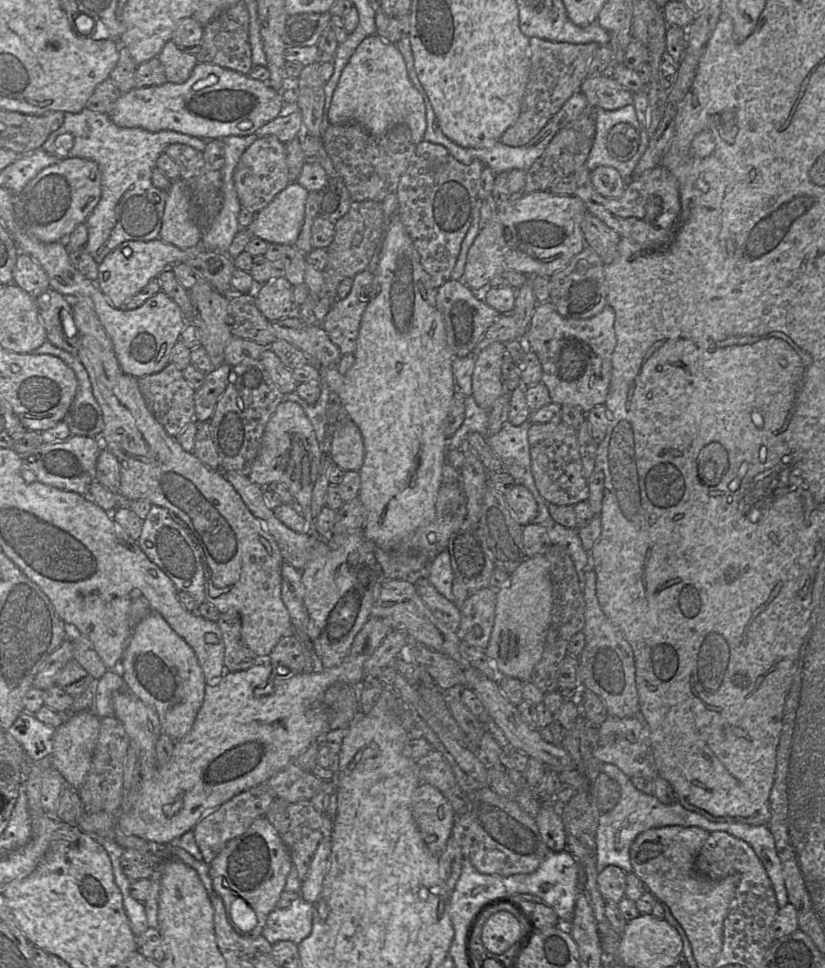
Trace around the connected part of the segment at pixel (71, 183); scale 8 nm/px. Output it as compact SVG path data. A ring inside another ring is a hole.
M63 159L44 168L15 196L15 219L26 234L41 242L65 242L78 225L86 222L100 201L101 194L101 173L94 161Z

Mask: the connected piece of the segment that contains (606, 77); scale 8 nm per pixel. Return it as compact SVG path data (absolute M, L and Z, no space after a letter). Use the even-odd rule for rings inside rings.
M609 73L588 76L581 84L580 91L588 105L605 110L615 110L633 104L634 94L620 85Z

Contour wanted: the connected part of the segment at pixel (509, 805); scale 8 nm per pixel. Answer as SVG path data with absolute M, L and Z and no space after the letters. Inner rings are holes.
M489 786L466 794L464 806L454 813L451 836L459 845L463 858L480 874L502 877L530 874L549 852L535 819L523 811L517 801L498 795Z

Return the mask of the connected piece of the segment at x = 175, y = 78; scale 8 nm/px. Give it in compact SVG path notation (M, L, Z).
M170 40L158 55L163 64L167 81L175 84L186 82L198 63L196 55L185 53Z

